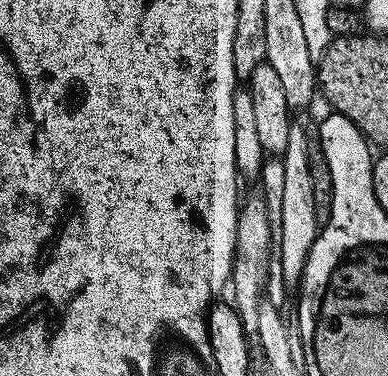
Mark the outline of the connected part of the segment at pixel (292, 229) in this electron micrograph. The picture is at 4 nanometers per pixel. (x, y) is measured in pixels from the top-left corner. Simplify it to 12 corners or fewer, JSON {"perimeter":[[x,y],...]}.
{"perimeter":[[306,130],[283,165],[281,279],[296,288],[319,234]]}

